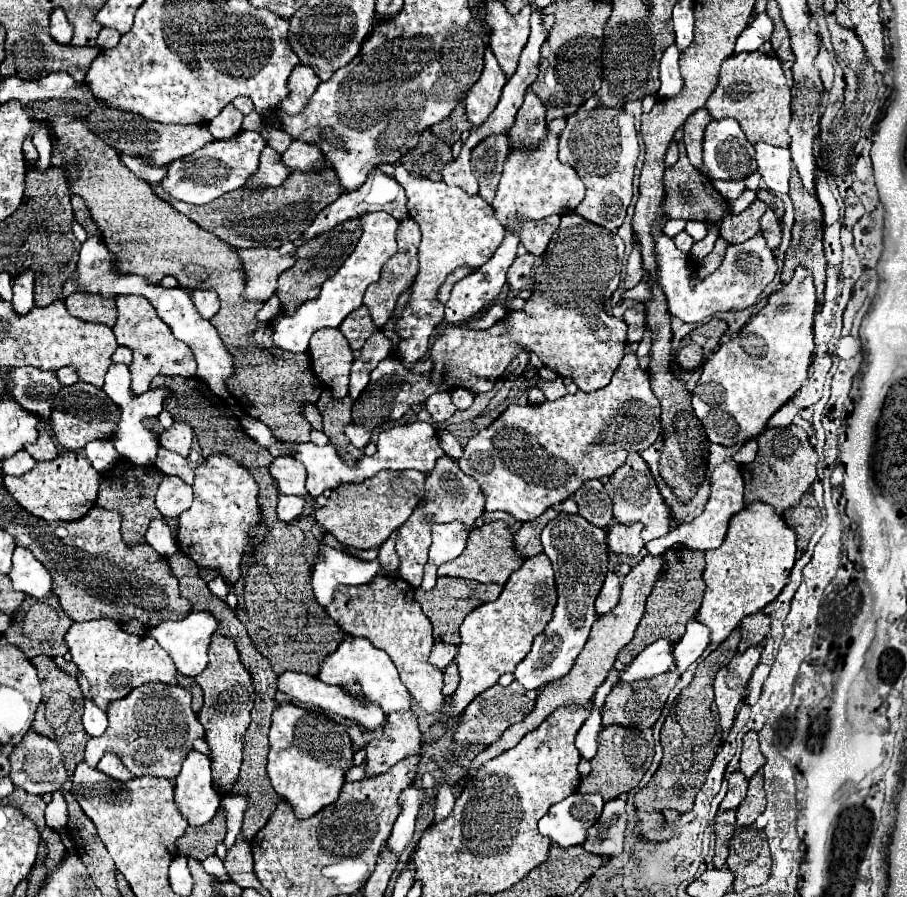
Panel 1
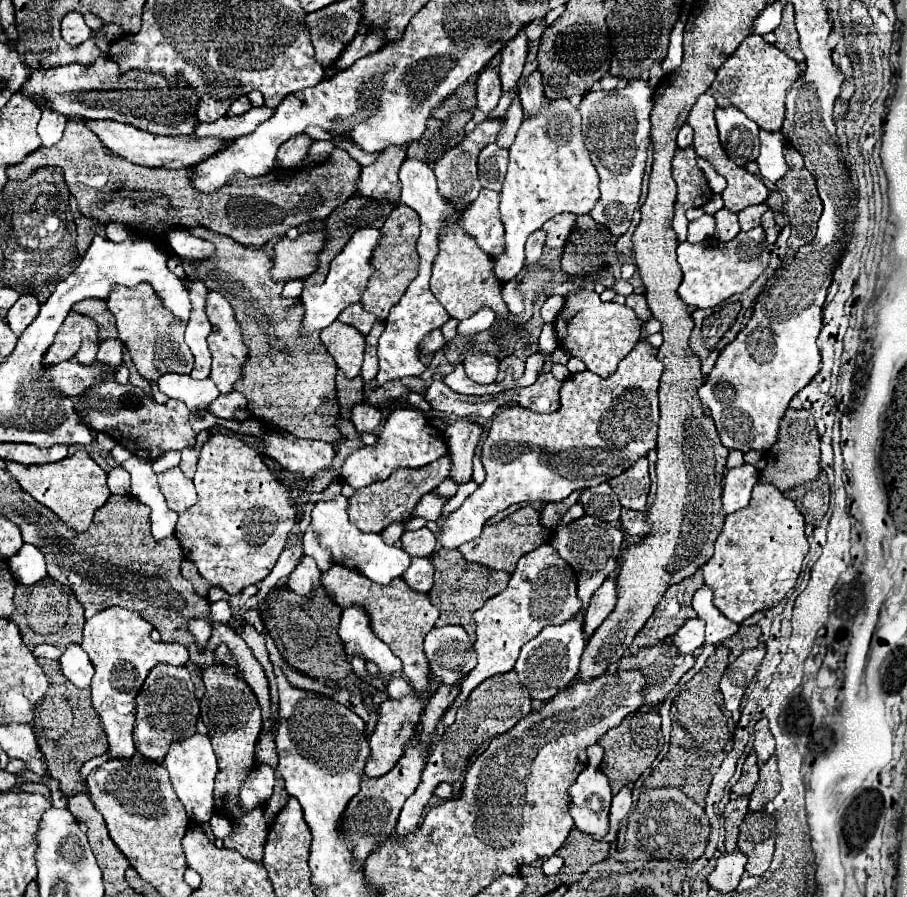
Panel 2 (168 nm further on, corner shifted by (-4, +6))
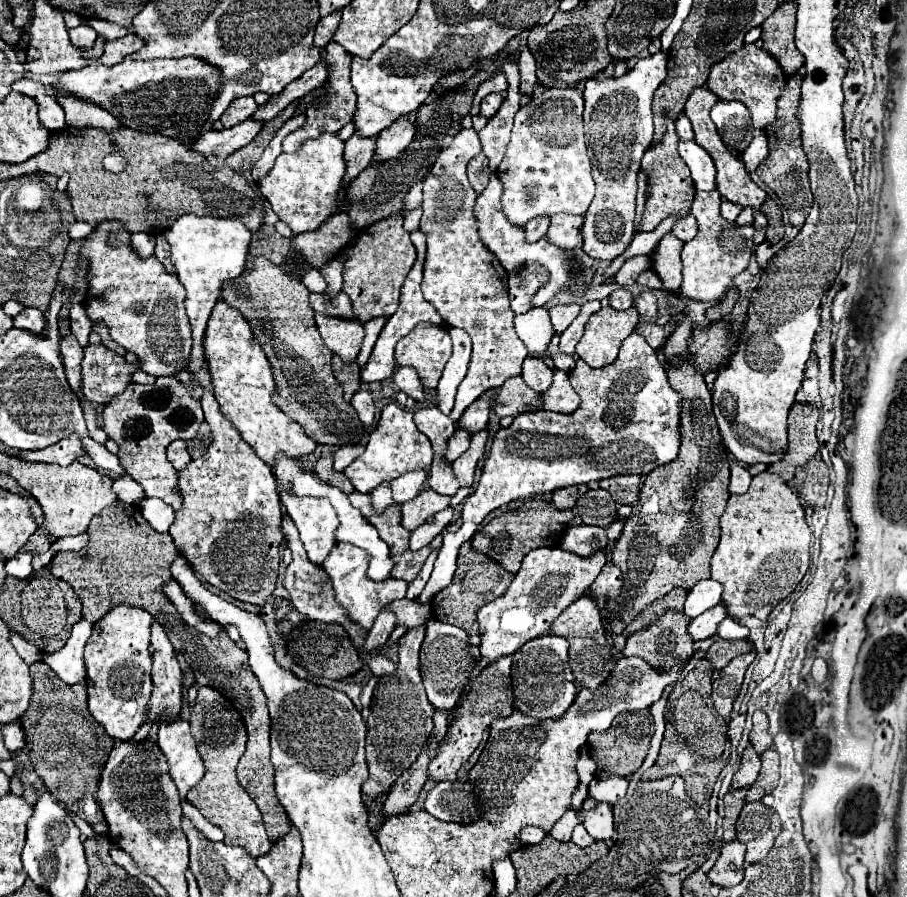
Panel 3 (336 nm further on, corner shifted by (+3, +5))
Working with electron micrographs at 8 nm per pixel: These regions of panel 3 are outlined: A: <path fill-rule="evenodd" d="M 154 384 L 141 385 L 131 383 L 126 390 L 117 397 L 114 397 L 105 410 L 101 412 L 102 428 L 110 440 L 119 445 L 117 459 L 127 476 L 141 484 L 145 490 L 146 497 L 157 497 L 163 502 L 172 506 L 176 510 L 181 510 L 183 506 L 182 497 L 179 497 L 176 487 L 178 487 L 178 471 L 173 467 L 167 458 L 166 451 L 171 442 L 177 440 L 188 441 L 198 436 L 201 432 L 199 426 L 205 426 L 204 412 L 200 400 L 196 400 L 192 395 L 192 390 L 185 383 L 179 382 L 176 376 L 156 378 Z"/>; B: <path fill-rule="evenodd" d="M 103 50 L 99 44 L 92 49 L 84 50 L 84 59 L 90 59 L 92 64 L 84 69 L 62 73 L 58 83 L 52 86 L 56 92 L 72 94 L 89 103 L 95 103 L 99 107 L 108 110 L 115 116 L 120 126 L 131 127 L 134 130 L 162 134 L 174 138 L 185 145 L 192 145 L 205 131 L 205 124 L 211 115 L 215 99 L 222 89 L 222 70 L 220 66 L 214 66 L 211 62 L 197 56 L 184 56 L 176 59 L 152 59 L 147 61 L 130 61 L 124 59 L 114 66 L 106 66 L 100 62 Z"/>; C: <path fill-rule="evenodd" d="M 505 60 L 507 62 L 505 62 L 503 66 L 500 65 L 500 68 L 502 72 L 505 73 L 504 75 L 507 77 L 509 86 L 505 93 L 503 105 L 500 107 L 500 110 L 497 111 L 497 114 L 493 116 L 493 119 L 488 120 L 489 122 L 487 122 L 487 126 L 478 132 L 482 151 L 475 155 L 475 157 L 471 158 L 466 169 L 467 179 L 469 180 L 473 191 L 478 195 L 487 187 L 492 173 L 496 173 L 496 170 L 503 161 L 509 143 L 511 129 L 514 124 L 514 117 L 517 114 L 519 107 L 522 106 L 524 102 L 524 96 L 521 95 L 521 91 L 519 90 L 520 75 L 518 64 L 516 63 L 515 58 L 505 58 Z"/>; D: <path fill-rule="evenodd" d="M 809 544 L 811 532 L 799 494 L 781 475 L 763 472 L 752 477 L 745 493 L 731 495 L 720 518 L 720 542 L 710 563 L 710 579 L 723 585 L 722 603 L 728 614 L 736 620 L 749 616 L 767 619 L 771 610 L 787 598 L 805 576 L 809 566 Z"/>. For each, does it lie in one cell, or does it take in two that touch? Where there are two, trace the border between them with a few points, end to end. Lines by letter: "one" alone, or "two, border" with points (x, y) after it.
A: one
B: one
C: two, border (483, 151), (487, 158), (487, 166), (492, 172)
D: one

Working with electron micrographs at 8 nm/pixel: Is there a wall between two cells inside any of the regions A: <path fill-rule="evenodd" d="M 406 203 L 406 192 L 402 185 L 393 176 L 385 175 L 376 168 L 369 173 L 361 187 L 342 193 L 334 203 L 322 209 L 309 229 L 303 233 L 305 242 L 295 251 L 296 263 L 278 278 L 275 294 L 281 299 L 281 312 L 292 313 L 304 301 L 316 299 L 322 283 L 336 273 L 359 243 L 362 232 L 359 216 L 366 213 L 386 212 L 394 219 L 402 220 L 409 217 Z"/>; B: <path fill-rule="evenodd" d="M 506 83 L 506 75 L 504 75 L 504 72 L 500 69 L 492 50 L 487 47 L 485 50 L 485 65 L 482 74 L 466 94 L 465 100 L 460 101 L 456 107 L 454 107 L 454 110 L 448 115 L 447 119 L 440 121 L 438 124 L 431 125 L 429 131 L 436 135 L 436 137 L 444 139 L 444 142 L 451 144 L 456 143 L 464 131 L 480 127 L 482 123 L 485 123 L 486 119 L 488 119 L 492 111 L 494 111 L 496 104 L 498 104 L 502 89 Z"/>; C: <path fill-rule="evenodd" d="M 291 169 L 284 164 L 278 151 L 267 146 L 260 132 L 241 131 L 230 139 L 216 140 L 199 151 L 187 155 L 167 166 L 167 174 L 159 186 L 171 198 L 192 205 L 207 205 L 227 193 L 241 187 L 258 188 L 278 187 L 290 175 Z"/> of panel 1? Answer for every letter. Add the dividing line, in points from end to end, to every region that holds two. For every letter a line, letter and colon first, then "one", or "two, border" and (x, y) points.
A: two, border (358, 217), (347, 218), (305, 242)
B: two, border (464, 101), (464, 113), (473, 127)
C: two, border (267, 146), (260, 152), (255, 173), (244, 185)

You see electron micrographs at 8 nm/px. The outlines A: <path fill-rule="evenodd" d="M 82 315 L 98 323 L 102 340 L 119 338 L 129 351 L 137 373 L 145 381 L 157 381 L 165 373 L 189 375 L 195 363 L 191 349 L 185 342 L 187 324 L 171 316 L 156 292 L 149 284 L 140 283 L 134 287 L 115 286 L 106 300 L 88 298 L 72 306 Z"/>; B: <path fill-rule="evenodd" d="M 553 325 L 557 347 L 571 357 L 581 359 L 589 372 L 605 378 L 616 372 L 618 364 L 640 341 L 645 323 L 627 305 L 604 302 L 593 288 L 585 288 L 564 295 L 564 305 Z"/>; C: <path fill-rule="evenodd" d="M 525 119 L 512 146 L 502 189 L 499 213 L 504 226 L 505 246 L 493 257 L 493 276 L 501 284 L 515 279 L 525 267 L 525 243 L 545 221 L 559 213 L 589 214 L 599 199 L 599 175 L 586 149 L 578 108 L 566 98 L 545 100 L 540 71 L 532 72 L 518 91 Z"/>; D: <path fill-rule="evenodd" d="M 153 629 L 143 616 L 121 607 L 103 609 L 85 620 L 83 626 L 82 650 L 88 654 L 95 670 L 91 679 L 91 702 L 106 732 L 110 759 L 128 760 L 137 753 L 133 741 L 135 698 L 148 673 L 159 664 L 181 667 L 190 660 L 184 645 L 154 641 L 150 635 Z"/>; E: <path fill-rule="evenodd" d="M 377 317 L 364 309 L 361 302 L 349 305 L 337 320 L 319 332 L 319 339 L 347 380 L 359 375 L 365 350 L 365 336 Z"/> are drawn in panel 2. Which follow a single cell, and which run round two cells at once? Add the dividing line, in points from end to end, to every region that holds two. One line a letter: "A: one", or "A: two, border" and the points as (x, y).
A: two, border (104, 300), (107, 302), (107, 308), (114, 318), (118, 337)
B: one
C: two, border (545, 100), (538, 113), (534, 116), (525, 116)
D: one
E: two, border (336, 320), (354, 326), (364, 336)

